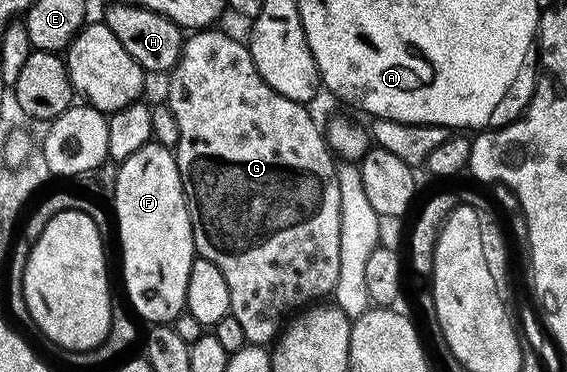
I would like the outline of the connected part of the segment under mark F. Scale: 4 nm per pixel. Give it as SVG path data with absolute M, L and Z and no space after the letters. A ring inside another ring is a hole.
M156 142L144 144L139 150L135 150L135 154L131 154L131 158L120 161L118 168L121 169L118 170L117 181L113 184L112 211L115 213L115 236L118 241L121 239L121 272L125 275L126 292L124 295L142 321L149 320L150 325L172 325L186 311L187 278L191 278L191 266L195 259L193 227L174 149Z

